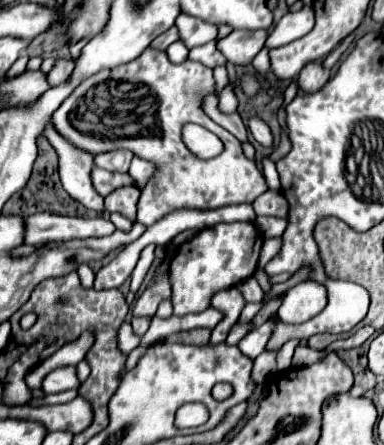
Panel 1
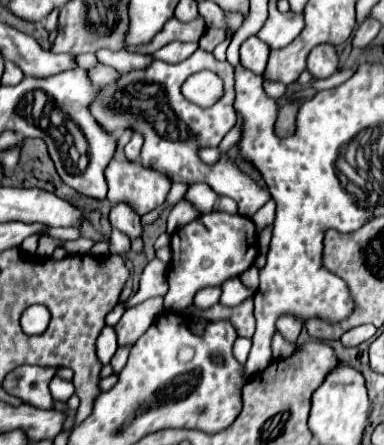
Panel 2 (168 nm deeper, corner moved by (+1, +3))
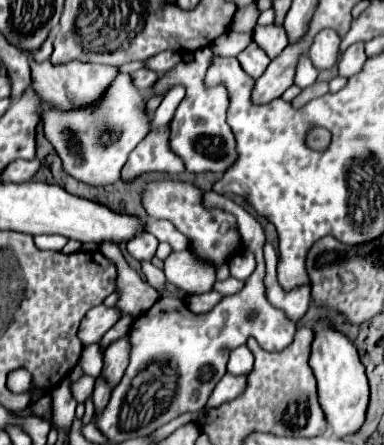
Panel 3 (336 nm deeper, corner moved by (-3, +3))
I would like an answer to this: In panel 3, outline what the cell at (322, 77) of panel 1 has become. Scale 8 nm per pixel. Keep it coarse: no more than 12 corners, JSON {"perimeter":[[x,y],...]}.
{"perimeter":[[334,29],[314,35],[308,57],[318,71],[338,61],[340,35]]}

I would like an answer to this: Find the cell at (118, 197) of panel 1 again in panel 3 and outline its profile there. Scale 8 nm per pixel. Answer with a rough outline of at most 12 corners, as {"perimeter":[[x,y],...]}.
{"perimeter":[[144,233],[126,245],[138,261],[150,261],[158,243]]}

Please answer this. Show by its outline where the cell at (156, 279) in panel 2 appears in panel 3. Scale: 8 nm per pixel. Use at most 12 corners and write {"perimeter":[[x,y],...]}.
{"perimeter":[[116,307],[90,309],[78,329],[84,345],[98,343],[120,319]]}

